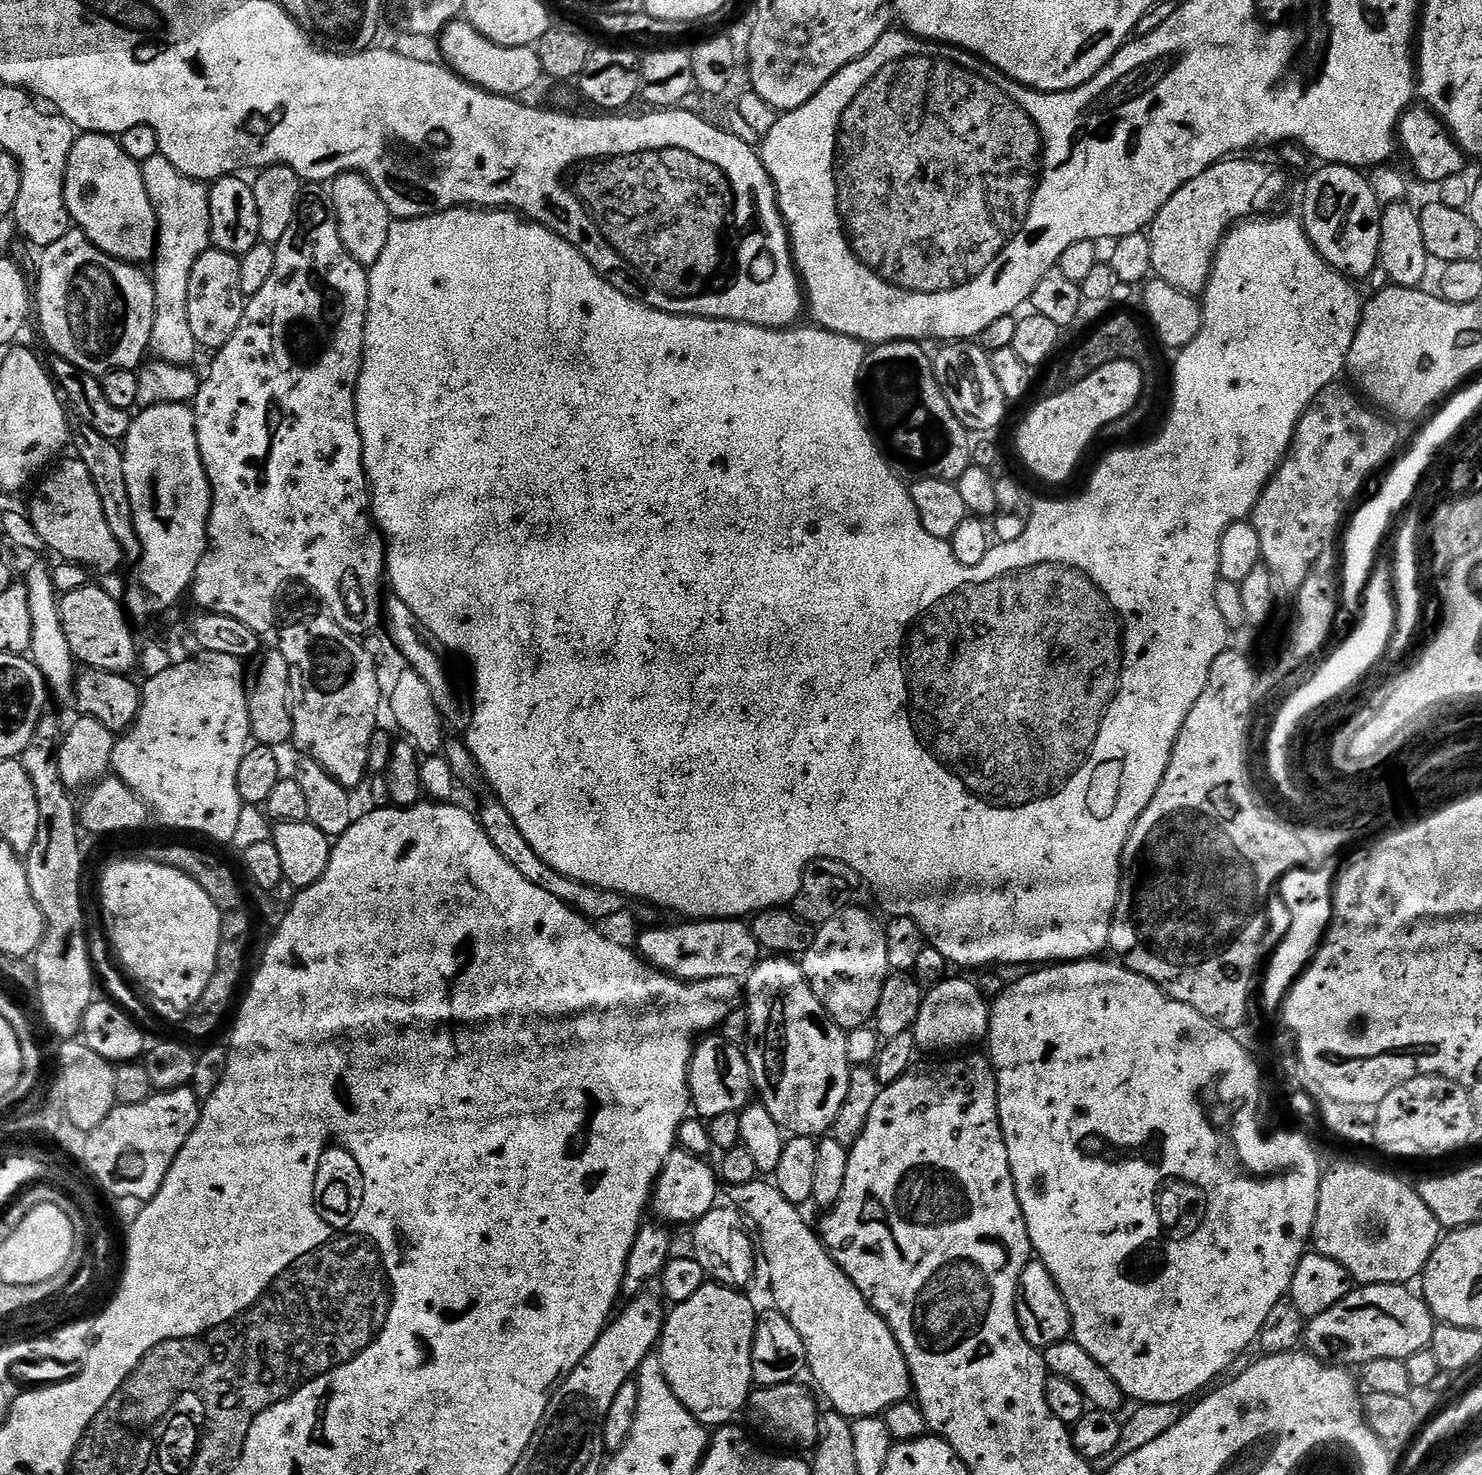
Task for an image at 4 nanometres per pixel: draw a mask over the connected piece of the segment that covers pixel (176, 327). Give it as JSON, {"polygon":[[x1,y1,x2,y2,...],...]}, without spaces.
{"polygon":[[159,154,140,165,140,173,156,211,156,269,150,272,154,286,154,326,150,330,148,352,160,360,145,363,139,369,136,377,138,394,140,398,195,398,201,377,178,364,190,363,198,353,194,333,190,330,190,318,186,314,186,294,190,294,190,270,194,270,194,262,202,258,212,243,209,185,182,174]]}

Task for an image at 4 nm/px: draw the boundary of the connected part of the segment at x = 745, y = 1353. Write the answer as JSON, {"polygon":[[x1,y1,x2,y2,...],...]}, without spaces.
{"polygon":[[706,1282,686,1302,675,1305,667,1313,664,1330,660,1334,658,1355,662,1371,674,1398,682,1402,697,1422,709,1430,722,1428,733,1423,736,1415,745,1411,748,1399,754,1391,752,1378,752,1343,758,1308,744,1297,743,1291,727,1288,715,1282]]}

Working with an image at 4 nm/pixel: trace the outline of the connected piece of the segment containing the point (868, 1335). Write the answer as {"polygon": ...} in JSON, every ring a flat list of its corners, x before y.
{"polygon":[[757,1178,746,1182,742,1186,731,1186,727,1189,730,1199,731,1207,735,1208,743,1219,754,1229,755,1235,758,1237,758,1252,764,1260,768,1263,768,1284,772,1287,772,1300,775,1311,782,1313,790,1322,790,1326,794,1326,794,1330,798,1330,798,1335,802,1338,802,1346,806,1346,806,1358,808,1359,807,1371,812,1372,812,1380,820,1387,820,1392,829,1400,831,1407,839,1412,841,1416,855,1418,858,1416,880,1416,887,1412,890,1406,894,1406,898,1402,909,1399,913,1395,912,1390,912,1375,908,1369,906,1358,902,1354,902,1350,898,1346,898,1342,894,1338,894,1334,878,1313,868,1305,866,1298,862,1294,862,1290,858,1290,858,1286,854,1286,854,1282,850,1282,850,1278,838,1266,838,1262,834,1262,832,1255,828,1253,828,1247,825,1246,823,1240,820,1239,820,1233,815,1227,812,1228,804,1221,804,1216,799,1207,790,1202,786,1202,786,1198,782,1198,782,1190,776,1188,775,1183,768,1178]]}

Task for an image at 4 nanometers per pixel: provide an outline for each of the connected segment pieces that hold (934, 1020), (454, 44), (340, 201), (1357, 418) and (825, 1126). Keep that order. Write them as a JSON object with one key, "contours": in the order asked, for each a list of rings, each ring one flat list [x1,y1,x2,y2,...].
{"contours":[[[953,978,940,981,925,993,912,1031,919,1051,948,1050,964,1046,971,1041,983,1041,987,1037,991,1012,988,1001,982,998,981,992,971,979]],[[453,22,438,37,443,63,463,80,476,84,496,96,523,97,539,80,542,80,540,59,535,47,501,48,490,42,480,31,467,22]],[[341,172,330,184,332,211,336,213,338,234,342,238,342,246,359,264,371,266,382,258,382,250,386,250,386,238,390,234,390,226,394,223,392,211,382,202,378,190,361,172]],[[1329,386,1319,392,1316,400,1296,423,1296,433,1292,435,1288,455,1264,487,1250,517,1250,523,1258,534,1263,567,1268,569,1279,587,1281,584,1291,594,1306,582,1306,578,1319,565,1316,563,1327,554,1328,547,1335,540,1337,543,1342,525,1350,509,1357,503,1356,495,1363,490,1364,483,1371,478,1375,468,1383,469,1393,459,1392,451,1396,448,1395,430,1374,413,1367,412,1346,389,1336,387]],[[761,959,746,977,746,1055,752,1071,754,1092,759,1103,770,1110,770,1118,774,1118,785,1133,820,1138,831,1129,834,1118,838,1118,838,1110,842,1108,846,1090,850,1088,853,1065,848,1063,846,1054,846,1032,828,1017,828,1011,808,985,803,967,795,959,768,959,772,960]]]}

